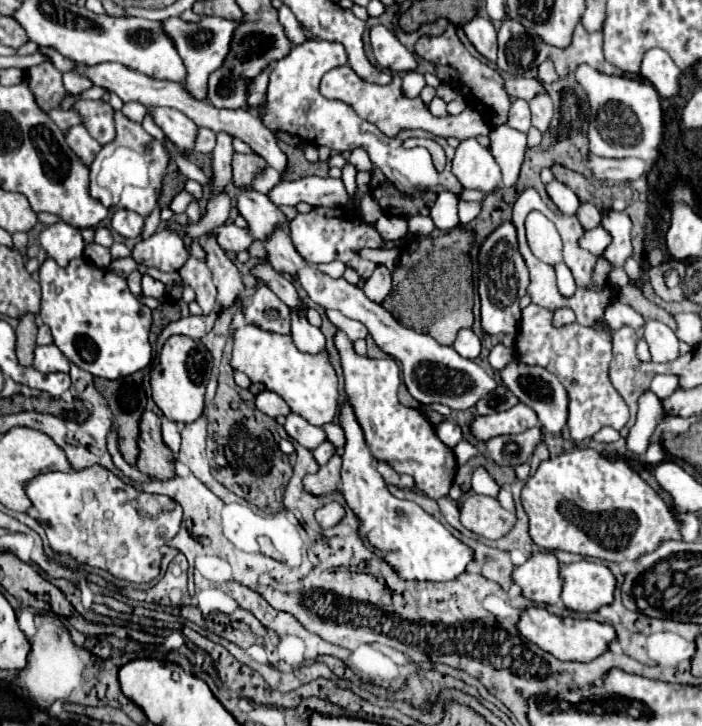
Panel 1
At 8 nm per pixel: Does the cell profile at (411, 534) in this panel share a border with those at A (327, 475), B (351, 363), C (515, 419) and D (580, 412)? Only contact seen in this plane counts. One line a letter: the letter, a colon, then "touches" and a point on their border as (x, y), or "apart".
A: touches (339, 473)
B: touches (362, 431)
C: apart
D: apart

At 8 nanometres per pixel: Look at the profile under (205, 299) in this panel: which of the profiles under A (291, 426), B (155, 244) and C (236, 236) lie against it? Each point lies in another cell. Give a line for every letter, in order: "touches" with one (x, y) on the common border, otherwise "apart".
A: apart
B: touches (183, 263)
C: apart

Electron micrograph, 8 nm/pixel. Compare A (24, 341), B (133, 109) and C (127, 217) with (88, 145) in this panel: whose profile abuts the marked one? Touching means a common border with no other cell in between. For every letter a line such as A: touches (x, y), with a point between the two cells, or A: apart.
A: apart
B: apart
C: apart

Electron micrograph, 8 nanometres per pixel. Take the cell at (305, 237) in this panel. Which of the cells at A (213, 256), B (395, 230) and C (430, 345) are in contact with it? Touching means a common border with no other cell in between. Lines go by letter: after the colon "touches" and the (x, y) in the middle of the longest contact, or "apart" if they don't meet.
A: apart
B: touches (378, 234)
C: touches (296, 249)

